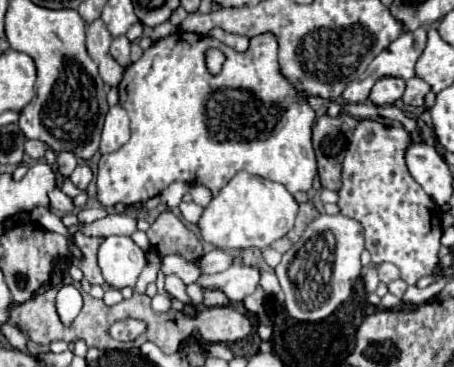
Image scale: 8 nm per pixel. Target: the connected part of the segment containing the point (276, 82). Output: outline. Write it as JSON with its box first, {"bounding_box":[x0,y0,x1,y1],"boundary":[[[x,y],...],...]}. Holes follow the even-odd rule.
{"bounding_box":[97,30,317,210],"boundary":[[[181,30],[161,38],[153,42],[153,46],[145,50],[137,62],[125,68],[119,84],[119,104],[129,114],[131,138],[117,152],[103,154],[97,166],[97,198],[107,210],[111,210],[115,204],[143,204],[161,194],[175,180],[205,184],[215,196],[237,172],[245,170],[249,174],[279,182],[293,194],[297,190],[307,192],[317,174],[315,152],[311,146],[315,112],[279,74],[277,42],[271,38],[271,34],[251,38],[251,46],[243,54],[211,36]],[[211,48],[225,54],[219,74],[211,74],[205,64],[205,54]]]}

